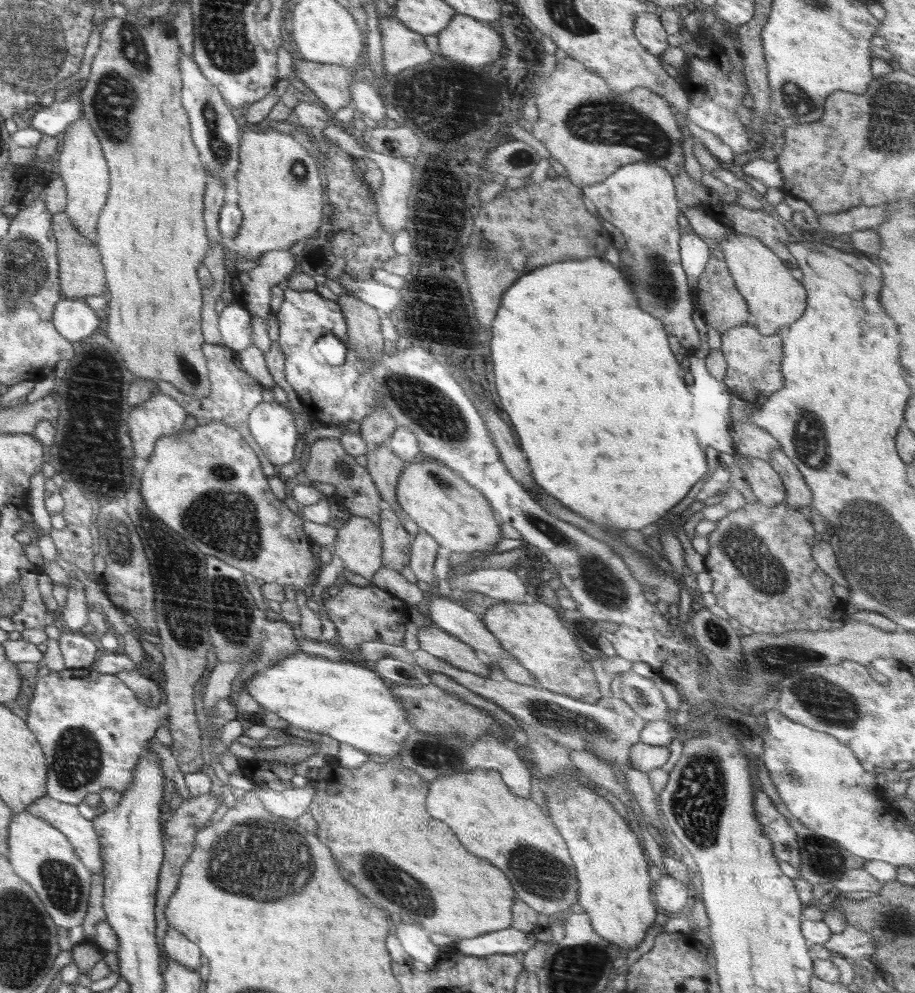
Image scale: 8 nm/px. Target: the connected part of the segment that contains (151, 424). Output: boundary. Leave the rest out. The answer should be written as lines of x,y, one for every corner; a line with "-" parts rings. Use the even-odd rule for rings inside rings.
158,391
138,406
128,409
128,439
133,442
136,457
147,459
155,450
156,442
160,437
172,437
184,430
183,424
187,411
169,394

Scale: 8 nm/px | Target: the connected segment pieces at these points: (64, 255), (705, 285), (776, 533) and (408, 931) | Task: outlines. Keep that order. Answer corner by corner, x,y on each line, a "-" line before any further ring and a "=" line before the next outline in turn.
66,211
56,213
53,218
55,239
59,242
60,283
65,299
76,300
93,295
106,295
106,268
103,267
102,256
97,246
76,230
=
719,249
711,250
709,262
706,264
702,275
700,275
699,283
695,290
696,301
702,310
708,326
711,326
720,334
724,334
724,332
731,328
751,322
751,314
748,311
745,299
736,288
734,279
731,277
728,266
726,266
724,253
722,252
=
760,501
747,503
742,509
729,512
716,521
716,529
709,534
710,549
704,559
705,570
713,578
712,594
718,606
741,625
760,634
782,634
794,630
831,630
835,620
843,620
844,610
838,608
830,578
812,558
811,550
818,535
809,519
786,502
768,507
=
410,924
398,926
400,936
397,937
400,938
401,947
409,954
410,961
423,962
432,969
441,963
443,949
432,943
429,931
418,926

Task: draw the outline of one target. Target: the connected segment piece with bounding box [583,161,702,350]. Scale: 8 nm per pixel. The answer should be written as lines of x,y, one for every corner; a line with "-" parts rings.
633,162
622,165
604,182
587,186
583,194
596,205
597,215
616,226
626,240
626,249
619,254
624,264
622,276
630,282
638,306
662,320
666,332
674,334
682,347
698,350
702,340
692,322
696,305
681,266
679,243
683,231
676,219
682,206
677,200
672,175
654,163

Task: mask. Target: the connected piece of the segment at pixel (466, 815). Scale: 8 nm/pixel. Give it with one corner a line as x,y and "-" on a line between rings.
477,768
464,775
438,778
434,784
430,784
426,808
428,814
446,822
452,828
452,832
460,838
462,846
468,852
490,860
496,868
502,868
515,890
515,896
530,908
546,916
554,913
569,913
570,906
578,904
576,869
572,866
573,862
570,860
563,836
558,832
546,810
532,799
512,794
497,770

